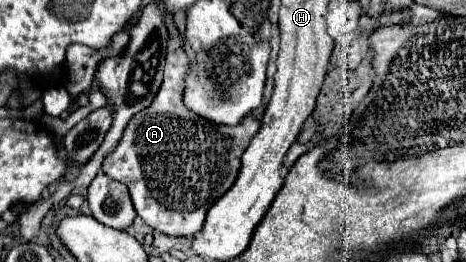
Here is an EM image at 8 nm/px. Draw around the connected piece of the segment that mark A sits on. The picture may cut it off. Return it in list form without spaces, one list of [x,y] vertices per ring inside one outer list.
[[[171,18],[167,20],[167,28],[171,36],[167,46],[165,80],[153,104],[129,120],[119,144],[103,160],[101,170],[113,180],[127,184],[137,214],[153,230],[167,236],[193,238],[201,232],[207,210],[233,186],[239,172],[239,158],[261,124],[247,116],[237,126],[219,126],[195,116],[183,106],[183,78],[189,70],[189,60]]]

